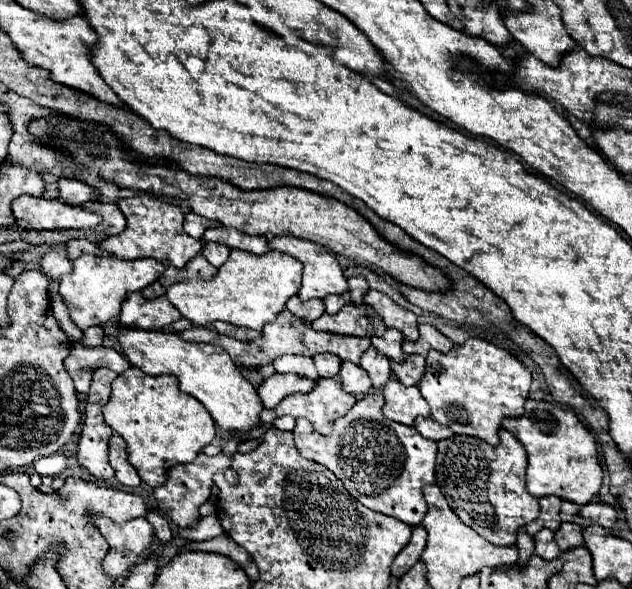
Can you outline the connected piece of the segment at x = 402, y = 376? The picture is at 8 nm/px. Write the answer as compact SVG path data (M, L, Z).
M407 355L405 363L391 361L391 371L403 385L417 385L425 371L425 359L421 355Z

